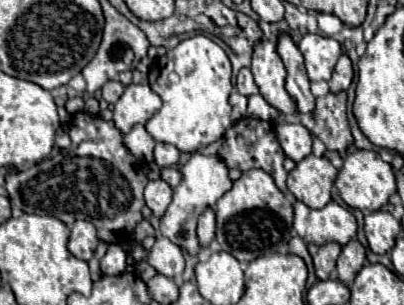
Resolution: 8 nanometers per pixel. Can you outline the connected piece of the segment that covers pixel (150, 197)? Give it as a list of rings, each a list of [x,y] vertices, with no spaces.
[[[151,180],[145,186],[145,204],[159,218],[159,216],[165,214],[167,206],[171,204],[171,194],[173,194],[173,190],[165,180]]]

